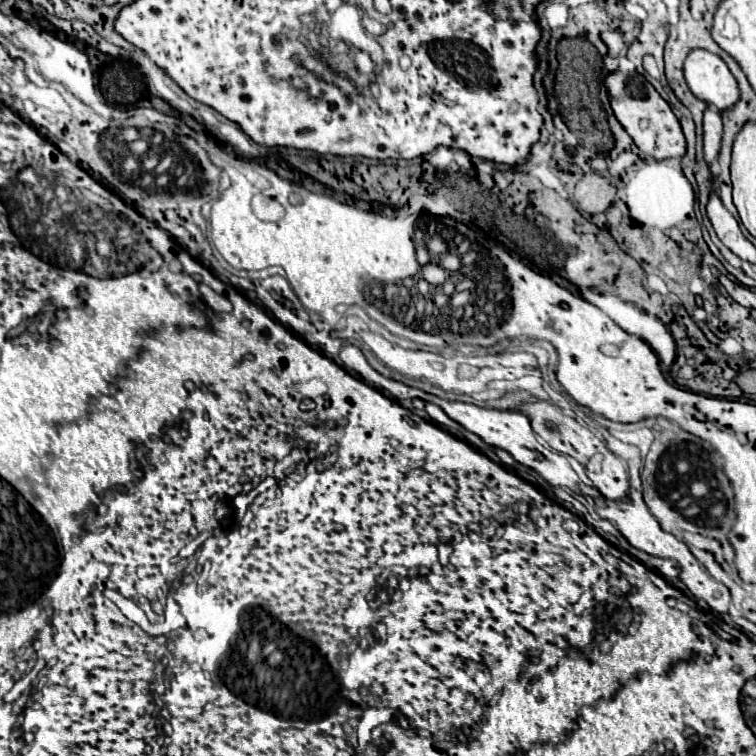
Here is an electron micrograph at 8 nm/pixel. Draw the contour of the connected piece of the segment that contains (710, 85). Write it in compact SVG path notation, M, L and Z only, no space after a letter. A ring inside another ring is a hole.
M693 49L685 59L685 81L691 93L721 113L731 109L739 99L737 79L719 55L705 49Z

